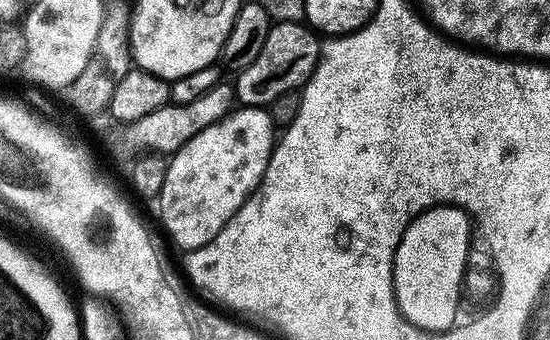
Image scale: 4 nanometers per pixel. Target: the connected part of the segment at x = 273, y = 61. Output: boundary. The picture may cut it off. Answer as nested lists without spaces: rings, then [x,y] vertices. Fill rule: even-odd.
[[[303,21],[275,23],[268,30],[266,44],[262,44],[262,52],[258,52],[258,56],[254,56],[254,60],[250,65],[235,75],[236,102],[240,106],[268,108],[271,107],[271,102],[278,101],[283,94],[288,94],[291,90],[299,91],[311,77],[312,73],[315,72],[315,68],[320,62],[321,43],[321,39]]]

